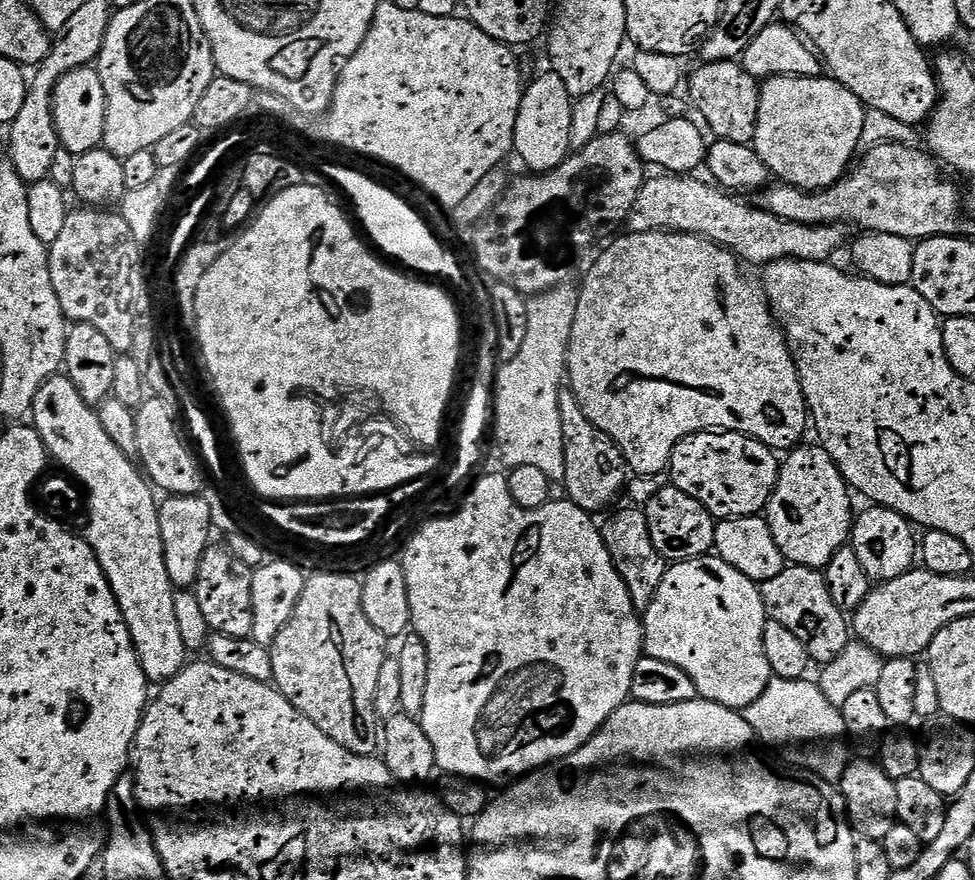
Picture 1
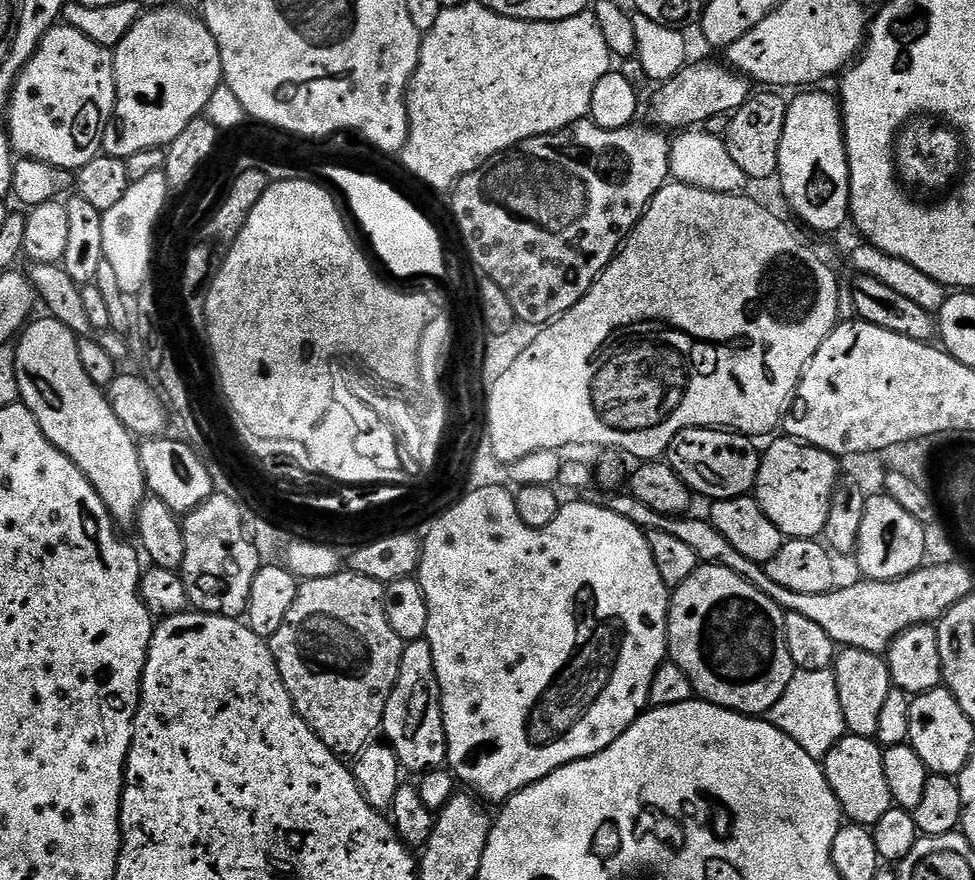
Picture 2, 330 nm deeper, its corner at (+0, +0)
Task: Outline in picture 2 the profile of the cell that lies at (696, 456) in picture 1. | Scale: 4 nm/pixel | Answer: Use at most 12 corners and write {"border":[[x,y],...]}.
{"border":[[687,428],[667,463],[713,501],[756,487],[761,449],[723,428]]}

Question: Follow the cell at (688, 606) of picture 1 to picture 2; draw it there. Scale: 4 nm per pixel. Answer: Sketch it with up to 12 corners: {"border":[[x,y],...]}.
{"border":[[705,563],[668,656],[699,699],[763,717],[798,671],[784,609]]}

